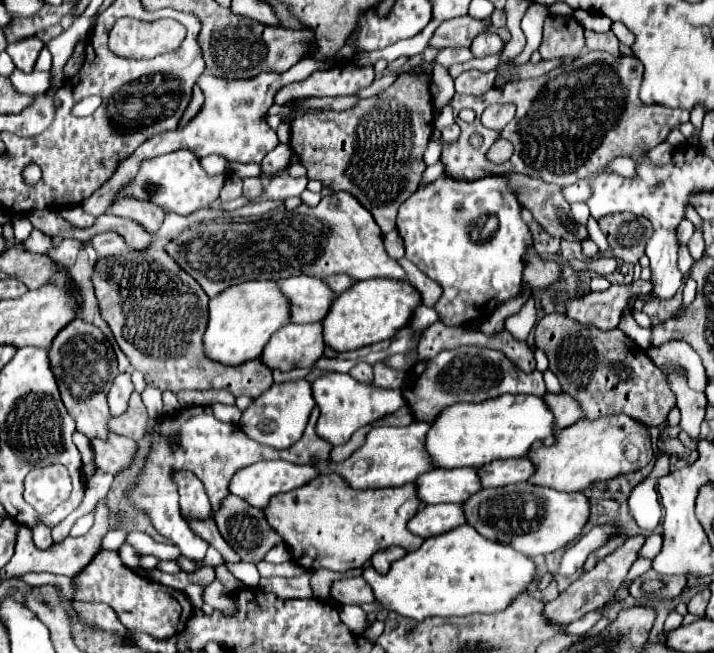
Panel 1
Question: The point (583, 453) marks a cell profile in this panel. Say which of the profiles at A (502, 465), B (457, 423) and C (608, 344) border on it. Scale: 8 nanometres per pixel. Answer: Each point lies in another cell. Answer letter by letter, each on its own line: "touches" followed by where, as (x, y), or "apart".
A: touches (532, 466)
B: touches (542, 442)
C: touches (617, 414)

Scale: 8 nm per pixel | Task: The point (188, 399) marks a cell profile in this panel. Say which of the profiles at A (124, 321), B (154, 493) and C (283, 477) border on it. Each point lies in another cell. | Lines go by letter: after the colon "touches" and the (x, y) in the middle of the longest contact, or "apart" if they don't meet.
A: touches (208, 389)
B: touches (196, 405)
C: apart

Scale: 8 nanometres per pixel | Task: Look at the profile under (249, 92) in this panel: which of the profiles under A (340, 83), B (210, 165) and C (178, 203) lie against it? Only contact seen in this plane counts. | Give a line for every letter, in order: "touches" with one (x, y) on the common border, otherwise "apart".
A: touches (299, 80)
B: touches (218, 154)
C: touches (153, 158)

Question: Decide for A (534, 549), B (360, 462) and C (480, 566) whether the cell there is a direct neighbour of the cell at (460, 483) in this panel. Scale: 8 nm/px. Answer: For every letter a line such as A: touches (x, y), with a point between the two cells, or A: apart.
A: touches (472, 494)
B: touches (421, 474)
C: apart

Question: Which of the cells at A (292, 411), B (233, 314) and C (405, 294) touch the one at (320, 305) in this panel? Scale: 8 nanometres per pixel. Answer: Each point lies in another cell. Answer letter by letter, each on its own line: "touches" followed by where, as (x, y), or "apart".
A: apart
B: touches (285, 297)
C: touches (328, 309)

